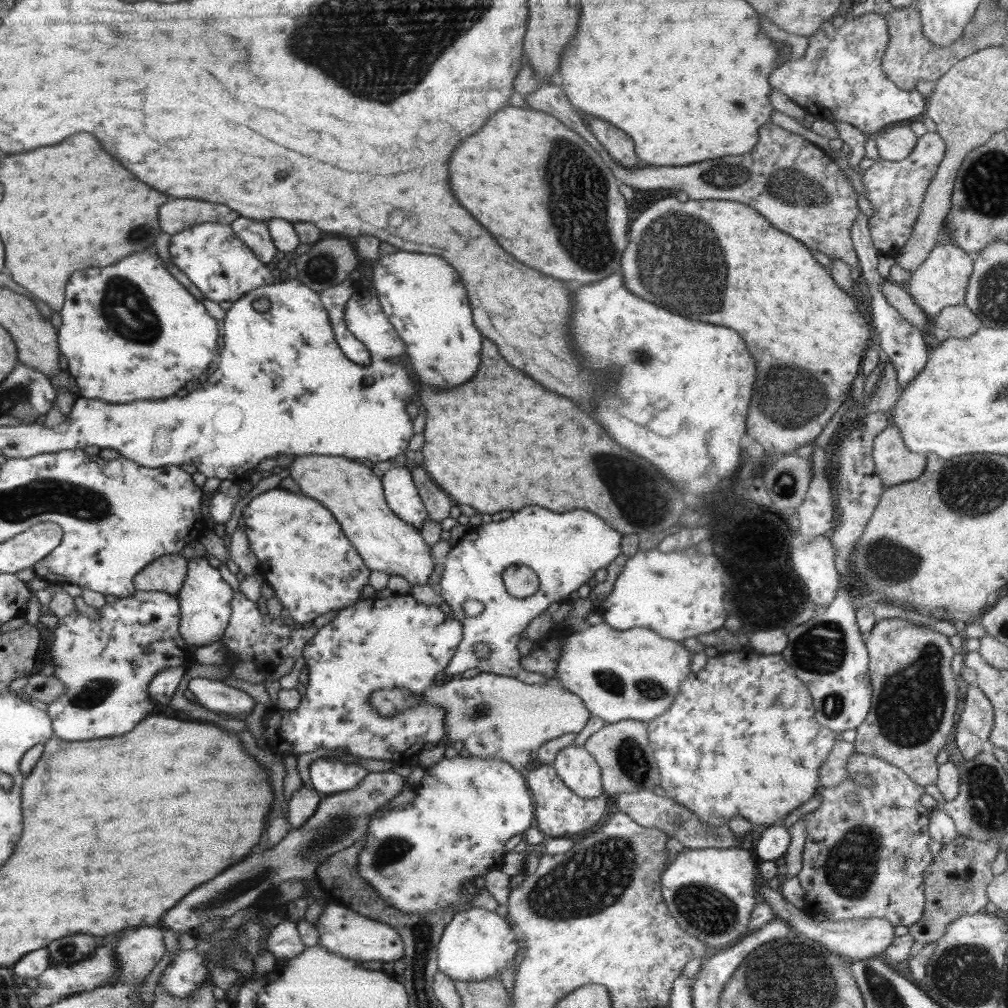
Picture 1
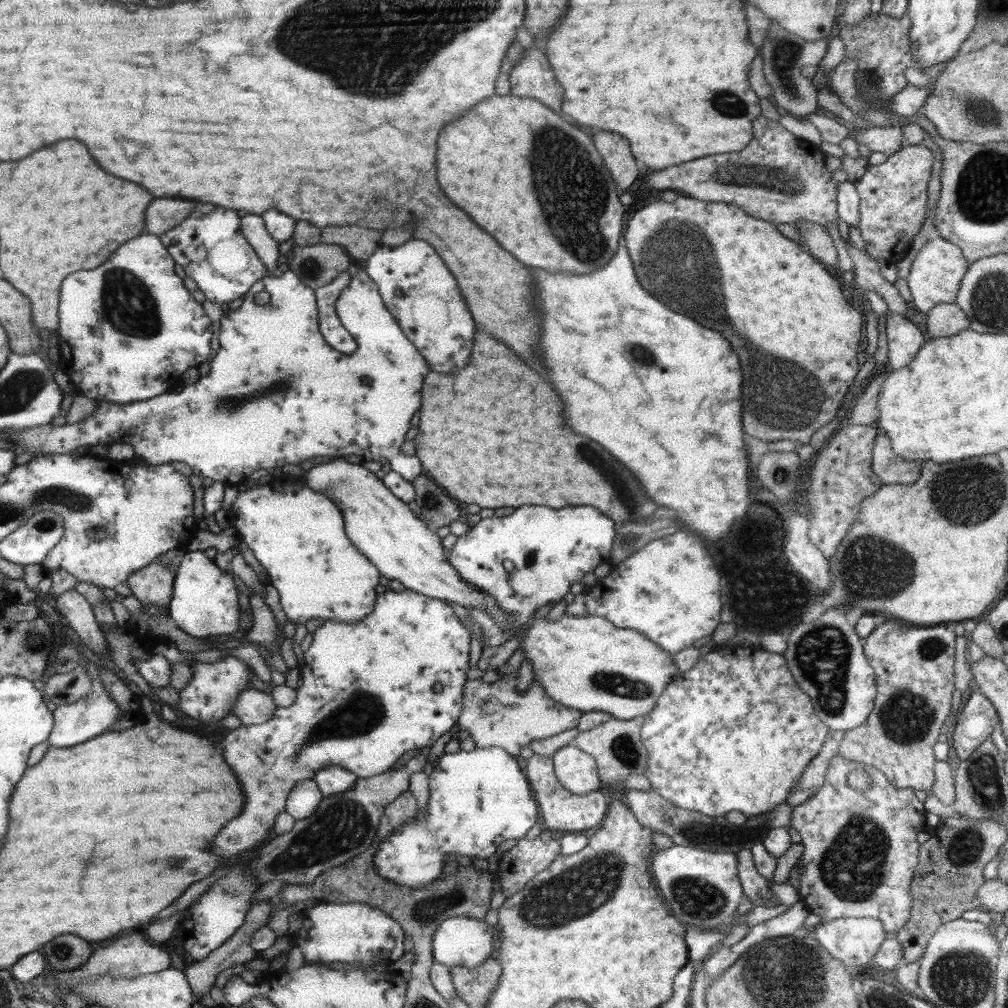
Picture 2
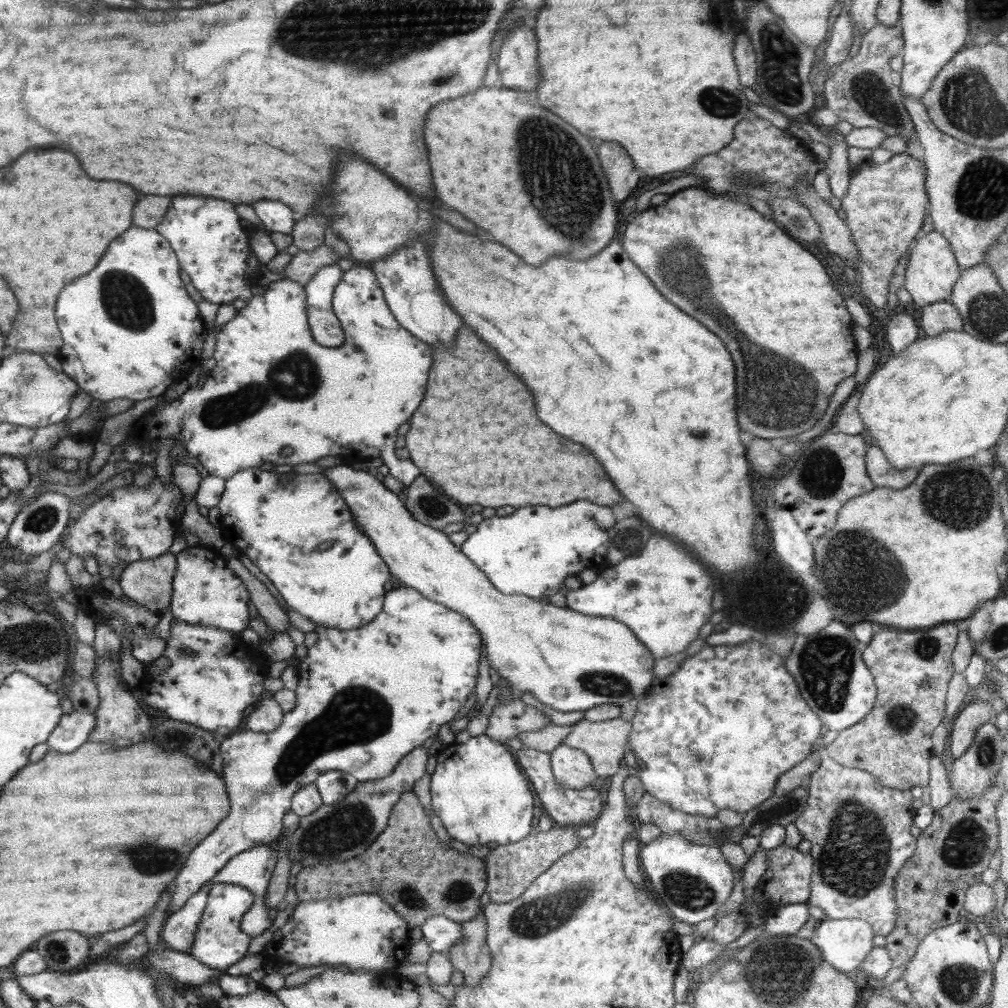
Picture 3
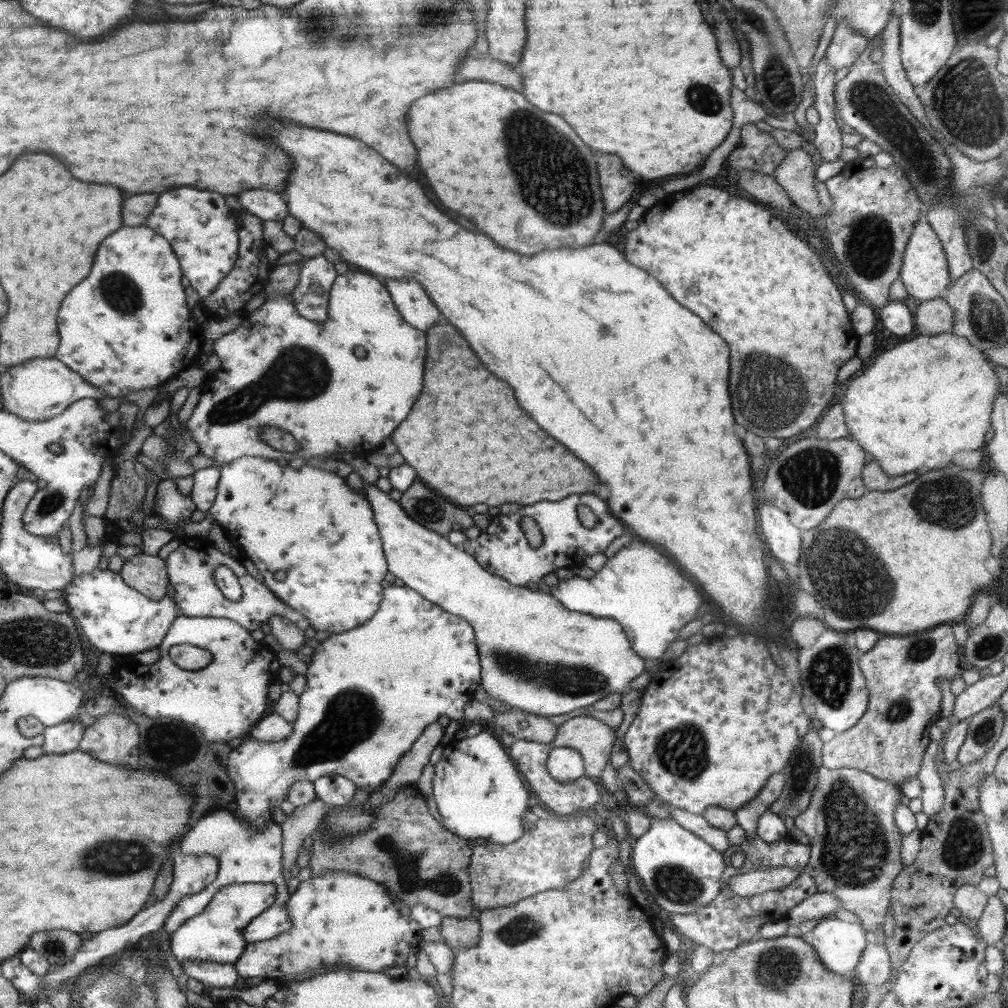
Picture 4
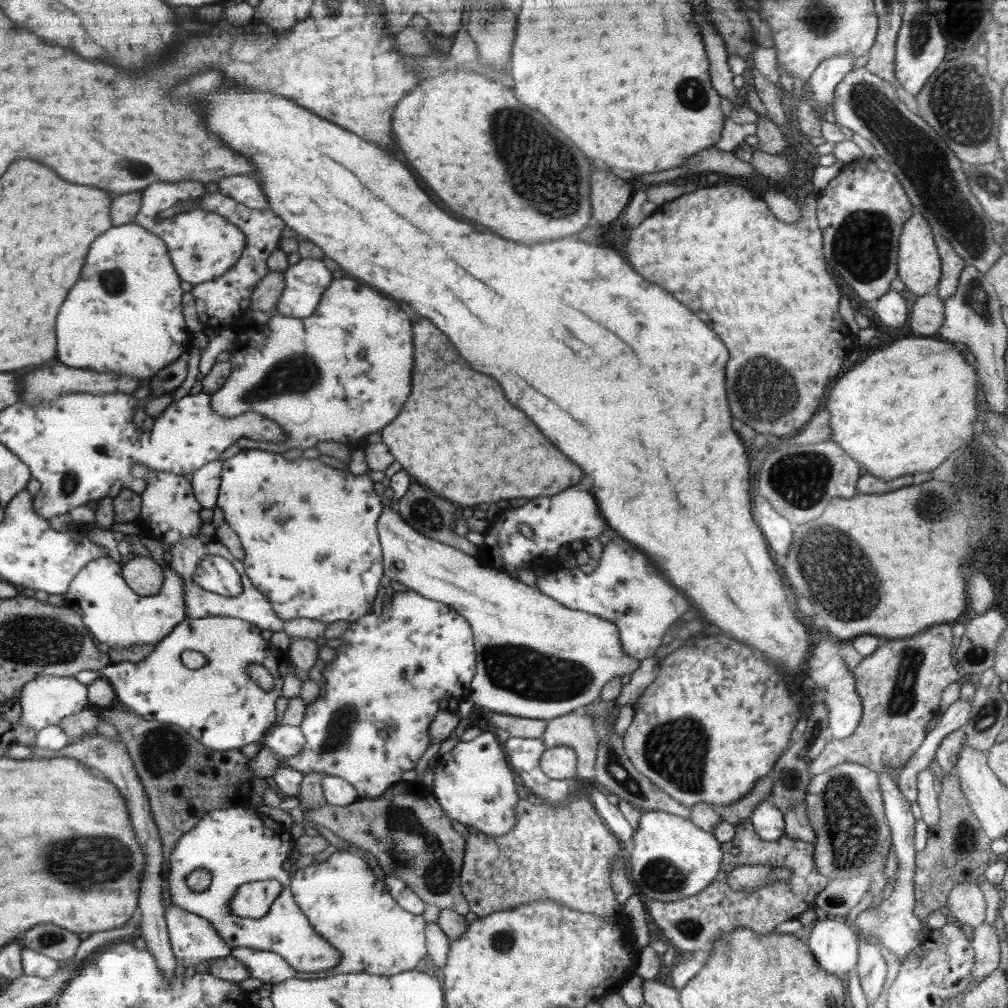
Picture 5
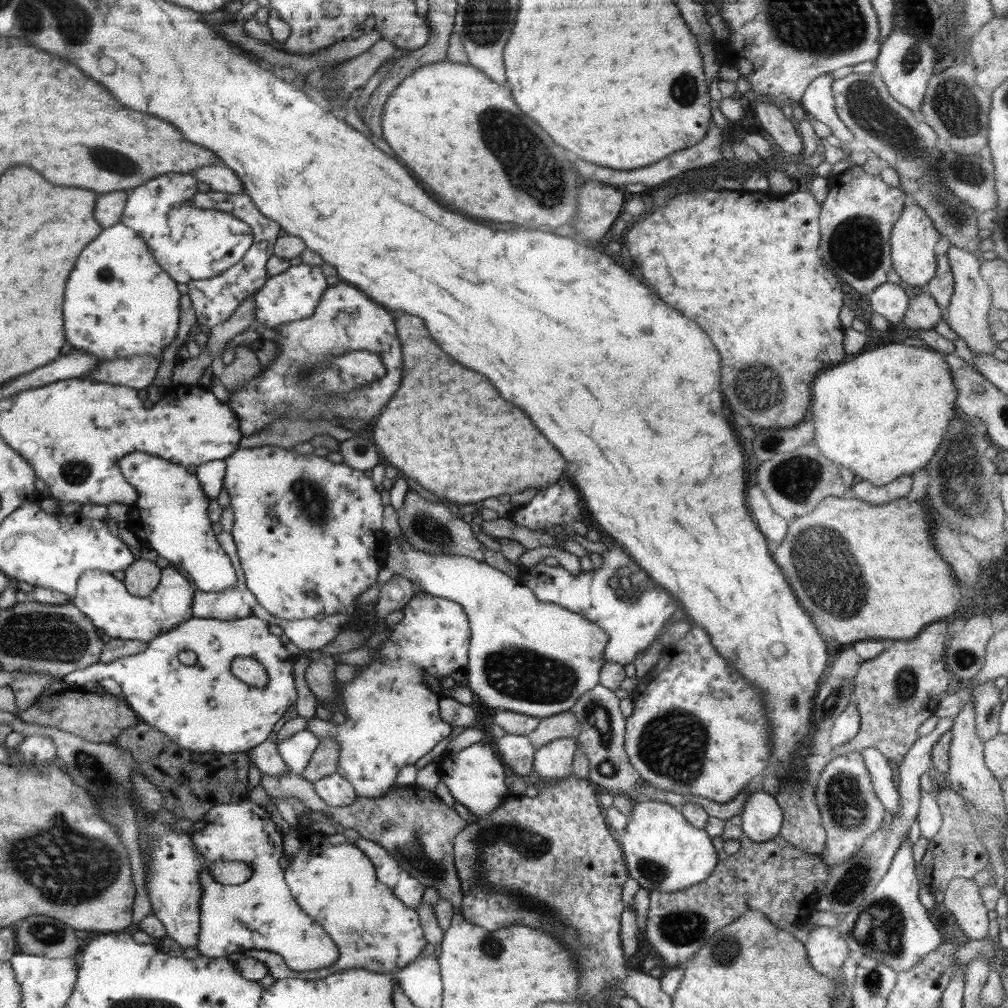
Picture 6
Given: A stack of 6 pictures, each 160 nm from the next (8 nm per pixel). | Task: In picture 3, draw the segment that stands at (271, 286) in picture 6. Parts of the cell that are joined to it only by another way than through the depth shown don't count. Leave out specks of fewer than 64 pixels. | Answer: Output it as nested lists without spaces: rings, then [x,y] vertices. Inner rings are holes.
[[[338,264],[323,266],[303,286],[312,338],[322,347],[334,348],[344,344],[344,331],[332,306],[334,289],[342,280],[342,275],[343,271]]]

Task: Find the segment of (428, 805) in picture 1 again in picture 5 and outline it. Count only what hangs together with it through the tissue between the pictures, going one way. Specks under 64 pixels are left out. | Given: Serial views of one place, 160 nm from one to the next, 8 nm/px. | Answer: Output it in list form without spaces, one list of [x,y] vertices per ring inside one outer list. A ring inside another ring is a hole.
[[[482,732],[474,740],[468,742],[461,740],[449,752],[438,755],[436,766],[433,768],[435,777],[431,788],[435,799],[440,803],[442,811],[450,821],[456,821],[466,827],[473,826],[485,836],[502,837],[509,834],[516,823],[515,809],[519,798],[516,794],[515,776],[512,776],[512,771],[497,735]]]

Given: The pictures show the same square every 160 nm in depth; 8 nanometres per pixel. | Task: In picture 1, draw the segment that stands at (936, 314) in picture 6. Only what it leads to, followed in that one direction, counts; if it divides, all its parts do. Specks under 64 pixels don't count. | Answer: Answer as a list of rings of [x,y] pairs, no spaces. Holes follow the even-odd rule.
[[[966,305],[945,306],[934,316],[934,336],[940,343],[950,338],[969,338],[982,321]]]

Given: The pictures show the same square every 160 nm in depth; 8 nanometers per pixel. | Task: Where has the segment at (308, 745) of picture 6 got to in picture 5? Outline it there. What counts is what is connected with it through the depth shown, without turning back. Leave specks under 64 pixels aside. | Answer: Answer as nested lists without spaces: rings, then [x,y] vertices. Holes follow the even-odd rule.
[[[280,724],[270,727],[261,742],[278,756],[287,759],[302,750],[305,736],[299,726]]]

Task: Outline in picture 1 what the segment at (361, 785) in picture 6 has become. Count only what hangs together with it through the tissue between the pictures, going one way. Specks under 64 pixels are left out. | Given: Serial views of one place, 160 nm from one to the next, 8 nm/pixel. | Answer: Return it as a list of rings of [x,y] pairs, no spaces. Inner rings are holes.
[[[393,594],[387,598],[360,599],[354,606],[340,610],[334,620],[318,629],[305,643],[303,657],[309,669],[306,697],[292,711],[276,708],[269,710],[263,718],[264,736],[268,749],[278,758],[312,752],[318,748],[342,748],[350,755],[374,760],[388,760],[396,764],[414,760],[424,750],[424,744],[438,743],[444,736],[443,718],[445,710],[432,706],[421,698],[434,682],[436,674],[442,672],[456,654],[463,637],[463,624],[453,616],[446,615],[439,606],[428,606],[415,600],[412,595]],[[408,689],[421,702],[417,702],[390,718],[380,718],[377,710],[369,703],[375,690]]]

